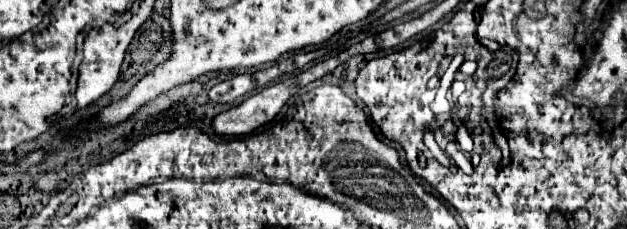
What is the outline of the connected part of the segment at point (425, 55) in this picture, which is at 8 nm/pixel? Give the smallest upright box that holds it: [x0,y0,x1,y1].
[355,44,441,174]

